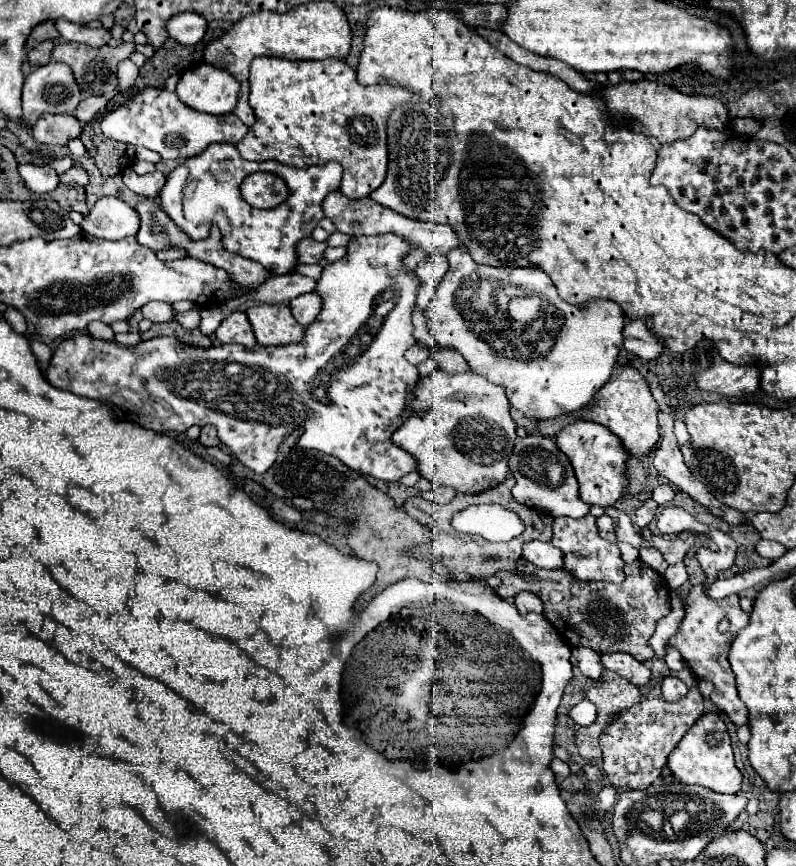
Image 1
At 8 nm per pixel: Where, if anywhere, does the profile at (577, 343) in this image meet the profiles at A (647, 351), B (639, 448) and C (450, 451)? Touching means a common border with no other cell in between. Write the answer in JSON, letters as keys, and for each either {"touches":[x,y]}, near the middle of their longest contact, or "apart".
{"A":{"touches":[622,334]},"B":{"touches":[587,403]},"C":{"touches":[488,378]}}

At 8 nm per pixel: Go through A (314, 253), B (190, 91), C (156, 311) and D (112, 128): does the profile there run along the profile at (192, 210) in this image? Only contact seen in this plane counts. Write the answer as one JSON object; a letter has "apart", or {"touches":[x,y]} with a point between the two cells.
{"A":{"touches":[295,247]},"B":"apart","C":"apart","D":{"touches":[211,144]}}

